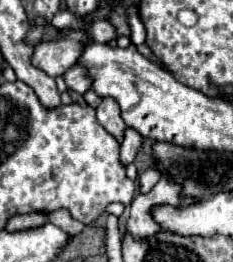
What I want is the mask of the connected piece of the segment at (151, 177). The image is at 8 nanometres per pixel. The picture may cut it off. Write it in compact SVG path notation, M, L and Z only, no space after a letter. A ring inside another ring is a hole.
M147 169L141 177L139 177L139 191L141 193L149 193L151 187L161 179L161 173L157 169Z

